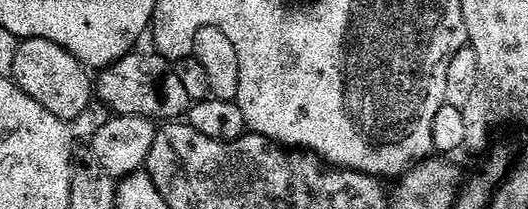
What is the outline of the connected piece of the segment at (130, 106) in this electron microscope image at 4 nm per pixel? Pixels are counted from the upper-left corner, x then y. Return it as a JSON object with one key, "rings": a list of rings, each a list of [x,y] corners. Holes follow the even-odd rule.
{"rings":[[[132,52],[106,67],[94,83],[98,101],[115,116],[138,116],[152,120],[179,120],[189,109],[189,99],[181,80],[169,69],[169,62],[158,52]],[[163,118],[163,119],[159,119]]]}

